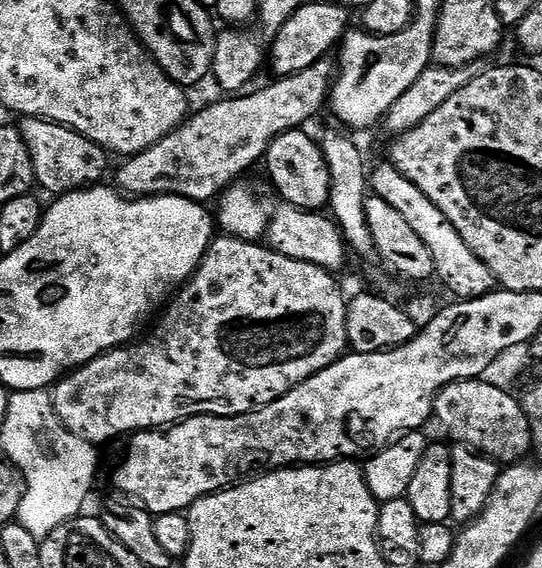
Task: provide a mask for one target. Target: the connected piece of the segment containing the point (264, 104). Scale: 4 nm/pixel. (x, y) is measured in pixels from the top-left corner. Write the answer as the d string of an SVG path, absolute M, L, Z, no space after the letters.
M325 60L323 62L319 62L318 64L314 64L310 68L302 68L302 72L294 72L293 74L286 74L277 77L275 80L272 80L276 82L270 83L269 86L262 87L261 90L253 89L251 92L244 92L239 96L224 96L224 99L222 99L221 102L212 102L209 106L202 107L197 114L196 111L189 113L183 124L181 124L181 126L179 126L176 130L169 132L162 140L158 140L158 144L154 144L150 148L146 148L137 154L125 157L123 161L121 161L124 163L121 164L120 171L116 174L116 182L114 182L115 189L133 198L153 198L154 196L162 196L163 194L173 194L174 196L189 198L190 200L194 200L195 202L201 204L208 204L208 201L210 201L212 197L213 201L213 199L217 196L223 194L229 186L233 185L233 183L239 179L236 178L239 174L246 173L247 170L259 160L259 158L261 161L261 159L267 155L268 149L270 148L270 144L273 140L275 140L278 136L282 136L286 132L290 132L291 130L299 130L307 127L307 122L310 121L311 118L323 108L323 106L325 109L326 103L330 98L330 91L334 81L334 66L333 63L332 66L330 63L331 61Z

